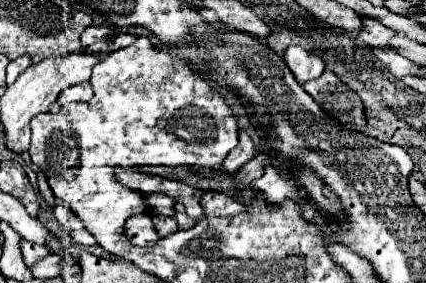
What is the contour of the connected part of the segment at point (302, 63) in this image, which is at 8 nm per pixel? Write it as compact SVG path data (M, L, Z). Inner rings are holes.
M289 46L285 50L283 60L287 62L289 70L299 80L299 84L303 84L307 80L313 80L313 78L319 78L325 70L325 62L317 54L307 52L301 46Z

